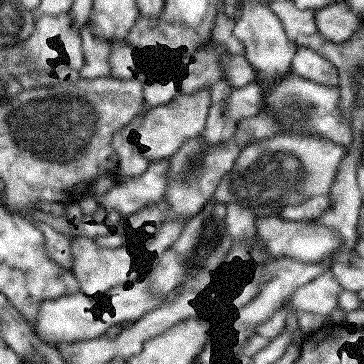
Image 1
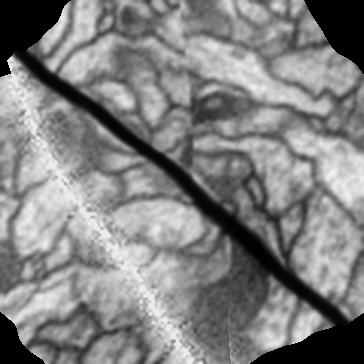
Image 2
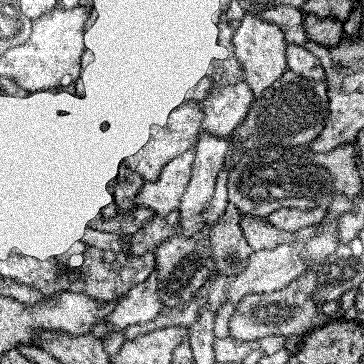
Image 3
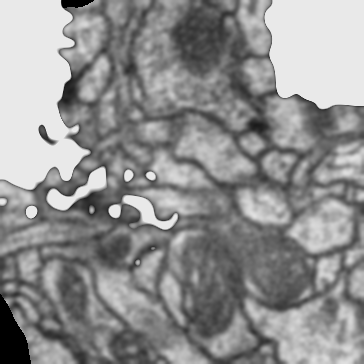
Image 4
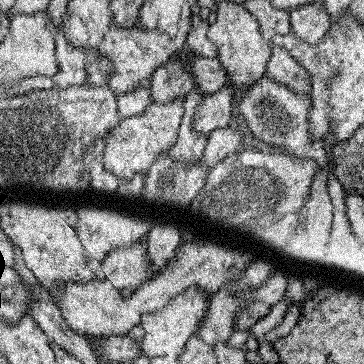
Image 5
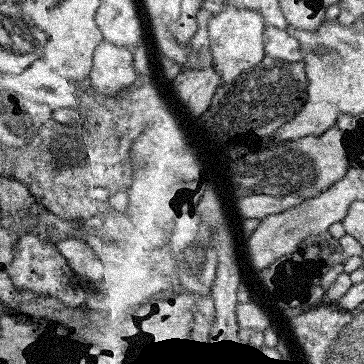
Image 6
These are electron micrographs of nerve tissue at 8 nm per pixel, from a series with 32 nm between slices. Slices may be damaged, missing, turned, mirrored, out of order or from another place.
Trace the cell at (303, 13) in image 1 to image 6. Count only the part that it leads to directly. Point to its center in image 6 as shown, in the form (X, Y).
(265, 3)

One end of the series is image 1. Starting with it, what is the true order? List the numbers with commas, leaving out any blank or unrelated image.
1, 5, 2, 3, 4, 6

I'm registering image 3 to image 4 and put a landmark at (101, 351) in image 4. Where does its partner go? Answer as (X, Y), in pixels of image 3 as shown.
(328, 300)

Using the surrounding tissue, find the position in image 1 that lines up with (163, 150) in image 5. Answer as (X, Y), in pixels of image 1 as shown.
(191, 138)

